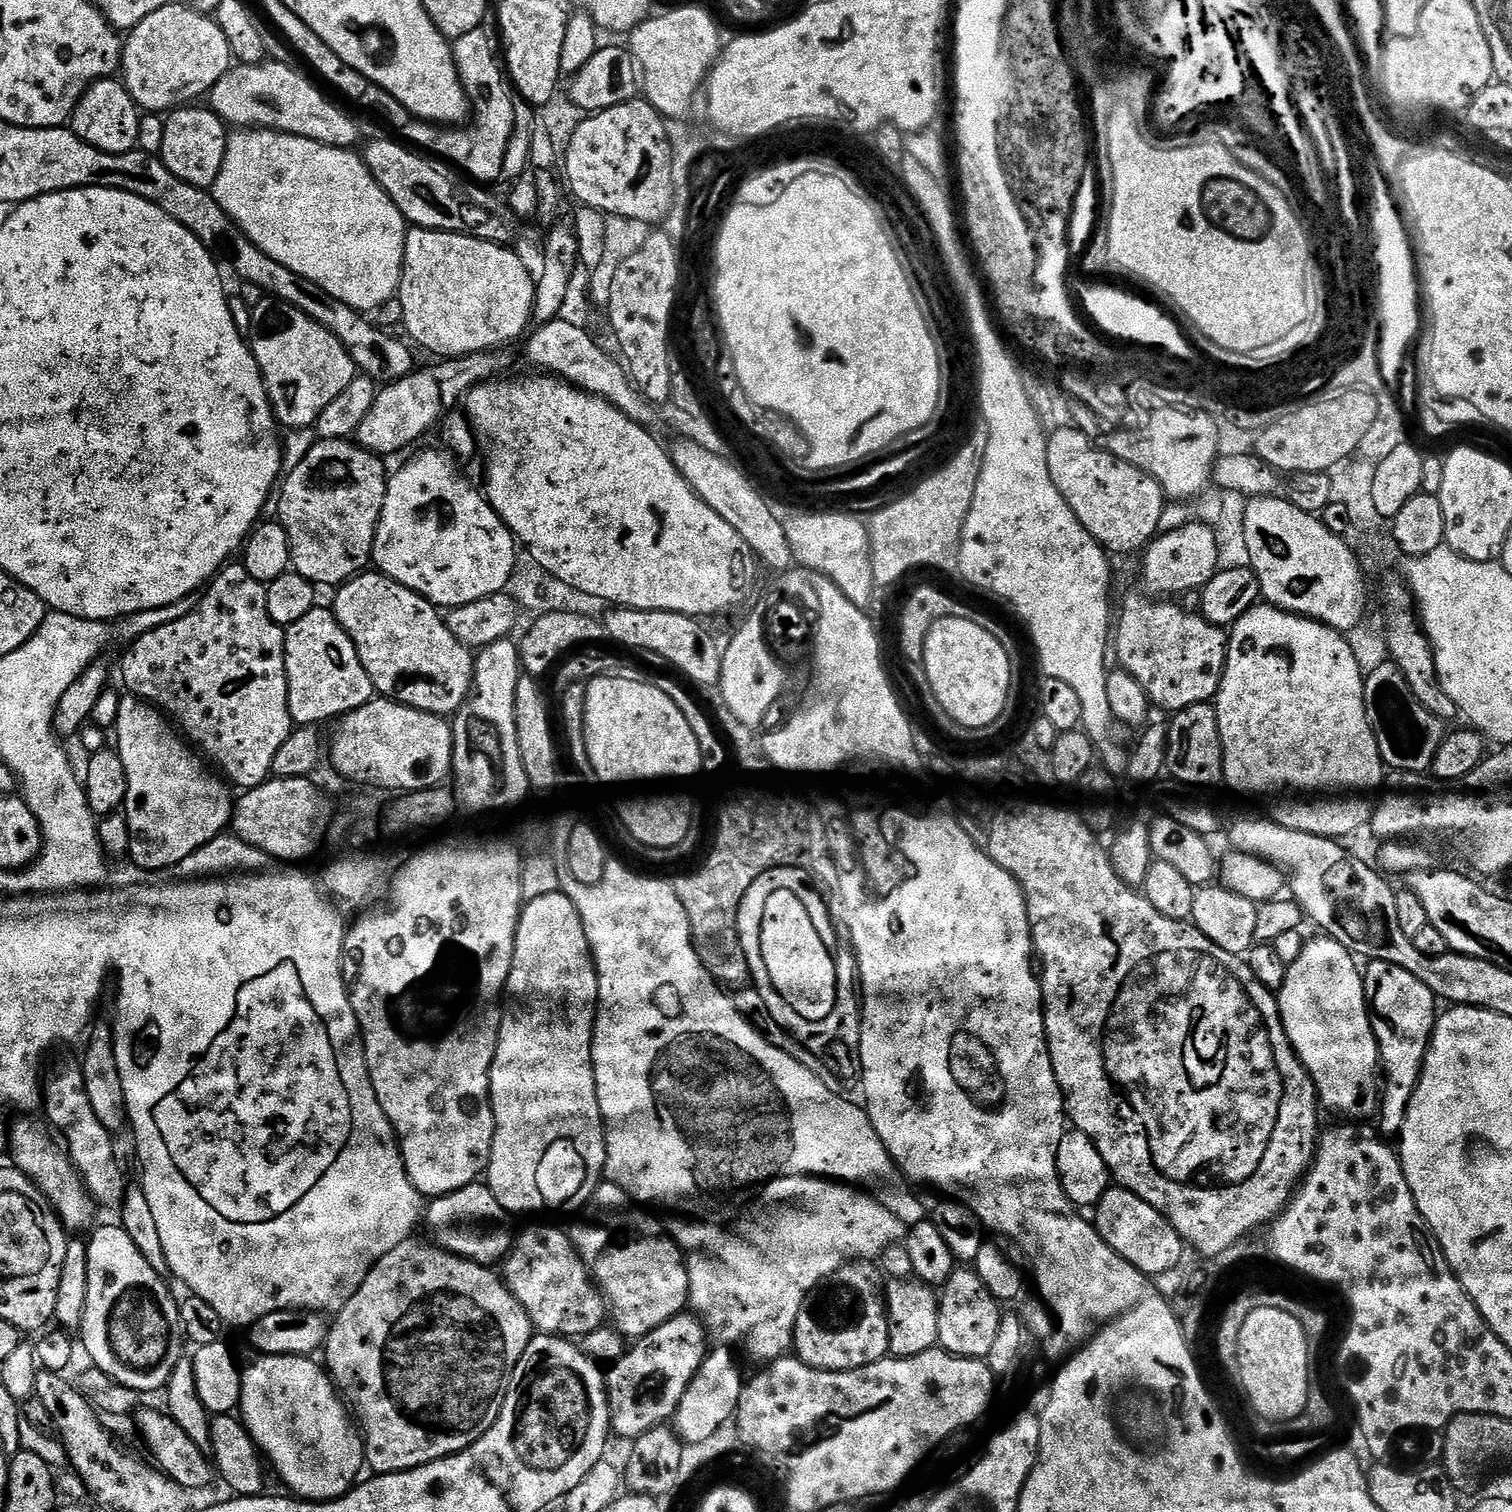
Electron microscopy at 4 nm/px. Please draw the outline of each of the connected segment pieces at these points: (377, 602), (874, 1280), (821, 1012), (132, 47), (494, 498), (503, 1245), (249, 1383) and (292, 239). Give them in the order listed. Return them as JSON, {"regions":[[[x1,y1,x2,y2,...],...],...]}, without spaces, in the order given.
{"regions":[[[365,570,351,576,335,589,336,597,330,601,330,607,336,621,348,631,348,637,358,650,358,658,370,674,373,689,381,697,388,697,408,707,433,712,445,718,460,711,465,697,472,689,473,649,467,648,448,628,448,621,441,609,431,604,425,596,394,582,379,570]],[[872,1262,843,1264,798,1314,796,1359,818,1370,849,1372,883,1360,889,1352,886,1284,879,1267]],[[787,890,769,891,763,898,764,906,760,911,761,928,761,958,766,962,766,968,769,970,770,980,782,998,802,1018,811,1020,824,1020,826,1014,830,1014,836,1005,836,957,833,952,826,948,825,943,821,941,821,936,814,930,814,925,810,922,810,914,802,902]],[[170,2,166,6,162,6,162,10,154,10,154,14,150,14,146,18,142,18,142,22,138,22,138,26,134,26,127,33,124,40,124,54,122,57,122,83,127,88,128,93,134,98,137,108,148,114,164,114,169,110,175,110,181,106,187,105,189,102,196,102,199,98,207,97,213,86,218,82,218,78,222,78,233,67,234,57,230,50,230,42,226,42,226,34,222,34,222,30,216,25,215,19,211,15,195,12,192,8,182,2]],[[532,374,536,376,516,376,513,380,507,378,493,378,472,385,467,389,462,404,468,411,466,417,470,425,471,435,474,437,479,451,484,452,484,476,488,479,486,495,492,509,502,518,502,522,512,531,513,536,521,545,528,547,527,555,538,566,542,566,554,578,566,582,566,586,577,588,582,594,593,596,604,601,608,606,622,608,637,608,638,610,662,610,663,612,681,612,687,616,705,618,736,604,753,586,753,580,758,576,758,560,753,556,750,546,706,502,702,502,700,495,690,487,686,478,672,465,671,455,651,436,649,429,643,424,634,422,622,414,610,402,602,398,574,388,571,384,551,374]],[[477,1182,462,1186,462,1190,454,1190,445,1196,437,1196,427,1205,426,1224,428,1220,428,1232,436,1247,444,1248,447,1252,454,1253,467,1260,472,1260,476,1264,485,1266,496,1266,503,1261,504,1257,512,1251,514,1243,514,1232,511,1232,504,1223,510,1220,509,1213,494,1198,494,1194,488,1189,487,1183]],[[257,1353,241,1367,241,1423,297,1499,324,1503,344,1496,364,1470,364,1442,323,1365,307,1356]],[[242,128,229,135,222,170,218,170,218,178,212,184,210,191,212,197,218,202,218,206,222,206,222,210,226,210,229,218,243,230,246,238,250,238,250,242,254,242,254,246,258,246,258,250,270,254,270,258,274,258,274,262,282,262,282,266,294,270,294,274,298,274,302,278,310,278,310,282,322,286,322,290,326,290,326,294,330,294,334,298,338,298,338,302,346,302,346,306,355,308,361,314,372,314,375,308,382,307,391,296,393,299,399,293,409,225,398,210,398,206,394,206,394,202,386,194,386,190,382,190,382,186,378,186,378,182,370,174,370,170,364,164,363,155,359,151,319,144,310,138,292,136,288,132,278,132,270,128]]]}

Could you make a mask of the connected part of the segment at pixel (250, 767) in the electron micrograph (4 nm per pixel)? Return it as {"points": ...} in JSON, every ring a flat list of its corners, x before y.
{"points":[[228,562,224,564,220,571,212,576,210,583,203,589,202,595,204,594,204,597,202,597,201,600,199,598,195,601,193,608,185,617,178,618,177,620,171,618,165,619,163,622,157,623,154,630,150,630,146,634,135,637,135,639,131,641,132,645,129,646,128,653,120,660,120,676,124,679,125,686,128,687,125,689,127,689,131,695,139,696,141,700,147,700,155,705,155,707,167,713,178,725,179,731,183,733,201,753,204,751,205,754,203,753,203,755,207,757,237,789,247,790,264,783,265,780,272,776,274,754,278,754,278,749,282,747,282,742,286,742,290,733,294,731,294,721,288,709,288,679,286,678,286,658,284,657,285,629,281,627,281,625,274,623,266,610,265,585,259,584,254,578,250,578,250,574,244,568,243,563,234,563,235,562]]}

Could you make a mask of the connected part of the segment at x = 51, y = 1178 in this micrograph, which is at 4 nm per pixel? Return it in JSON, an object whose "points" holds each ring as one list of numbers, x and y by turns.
{"points":[[20,1118,13,1126,12,1137,8,1140,8,1148,12,1151,11,1163,16,1171,32,1180,39,1195,51,1205,65,1229,84,1228,92,1220,94,1201,84,1189,84,1183,80,1181,76,1168,68,1161,63,1147,53,1139,49,1129,40,1124,35,1124,32,1118]]}

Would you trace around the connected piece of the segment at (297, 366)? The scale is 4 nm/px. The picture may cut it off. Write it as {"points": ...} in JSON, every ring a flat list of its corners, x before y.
{"points":[[259,300,252,309,252,325,247,339,252,357,260,367,272,415,288,430,315,425,322,410,351,388,358,372,348,349,334,338,334,334,327,332,318,321,302,314,302,310,280,300]]}

